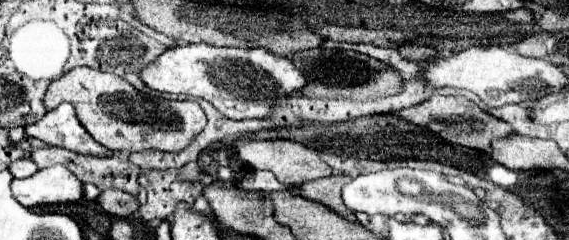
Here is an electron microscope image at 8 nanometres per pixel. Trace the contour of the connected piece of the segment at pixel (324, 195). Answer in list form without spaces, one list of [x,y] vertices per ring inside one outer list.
[[[329,175],[329,177],[319,177],[309,183],[301,185],[301,195],[313,201],[321,201],[327,207],[333,207],[339,215],[345,215],[345,219],[355,219],[355,215],[343,205],[341,201],[341,189],[347,183],[345,175]]]

